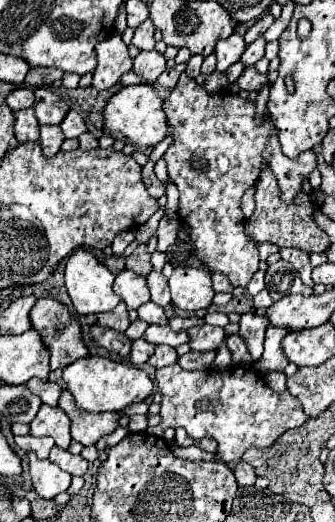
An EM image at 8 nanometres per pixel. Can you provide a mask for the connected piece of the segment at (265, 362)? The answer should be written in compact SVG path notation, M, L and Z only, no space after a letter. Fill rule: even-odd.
M269 327L265 333L265 351L261 355L261 359L257 363L253 363L255 371L259 371L261 375L265 373L281 373L287 367L287 359L281 353L281 339L289 333L287 327Z

